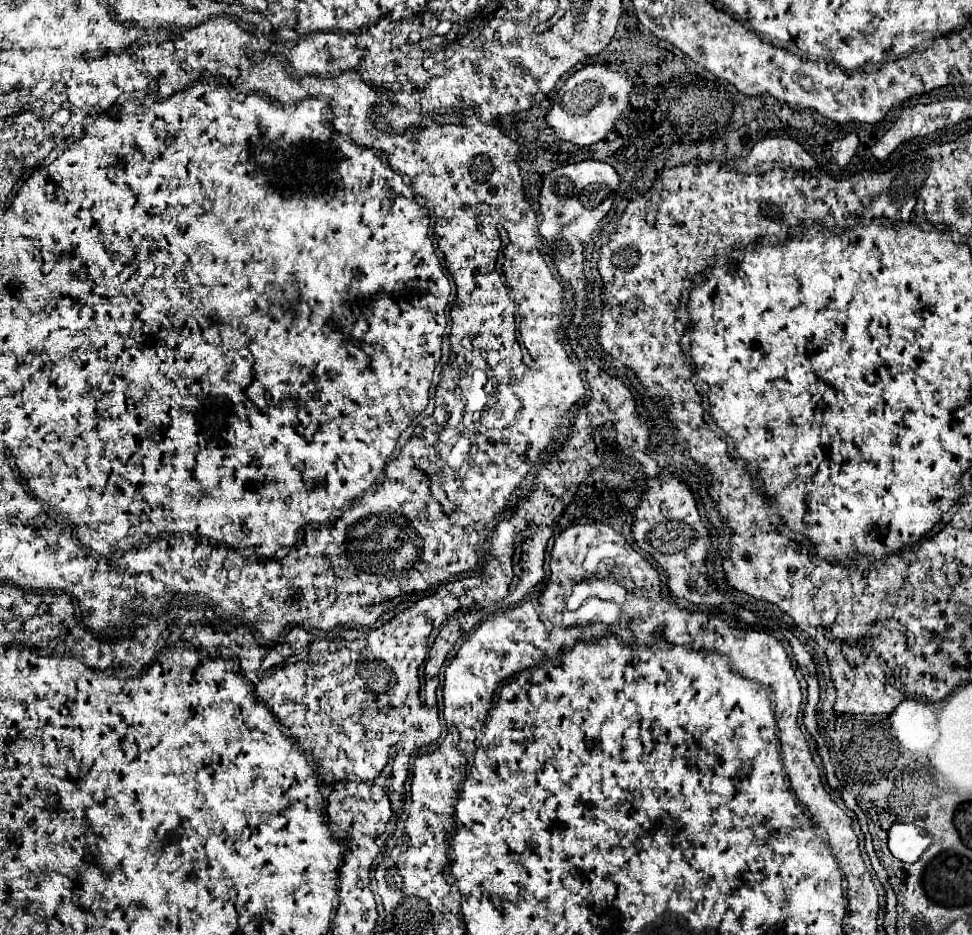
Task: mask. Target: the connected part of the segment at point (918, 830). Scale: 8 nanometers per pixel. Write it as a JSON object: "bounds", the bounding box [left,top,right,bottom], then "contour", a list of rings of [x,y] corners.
{"bounds":[888,823,932,863],"contour":[[[894,823],[888,829],[888,849],[896,859],[904,863],[918,861],[930,843],[932,843],[932,837],[922,827]]]}

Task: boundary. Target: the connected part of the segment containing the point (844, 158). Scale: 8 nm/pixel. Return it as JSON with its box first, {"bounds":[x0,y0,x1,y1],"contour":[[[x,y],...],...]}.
{"bounds":[832,133,858,167],"contour":[[[850,133],[850,135],[836,139],[832,143],[832,155],[840,167],[848,165],[848,161],[856,153],[856,147],[858,147],[858,135],[856,133]]]}

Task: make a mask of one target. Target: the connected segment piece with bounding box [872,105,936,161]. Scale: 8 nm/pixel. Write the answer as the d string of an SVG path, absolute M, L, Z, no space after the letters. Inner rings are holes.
M912 105L906 107L900 113L900 119L892 125L892 129L873 145L872 155L880 161L884 161L900 143L914 139L914 137L924 137L932 133L936 127L930 123L930 105Z

